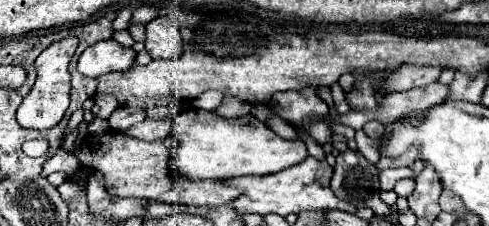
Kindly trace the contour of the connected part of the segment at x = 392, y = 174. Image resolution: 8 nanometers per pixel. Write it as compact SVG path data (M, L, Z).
M402 167L402 169L386 169L380 173L380 185L384 191L392 189L396 181L404 179L404 177L410 177L412 175L412 169L410 167Z

